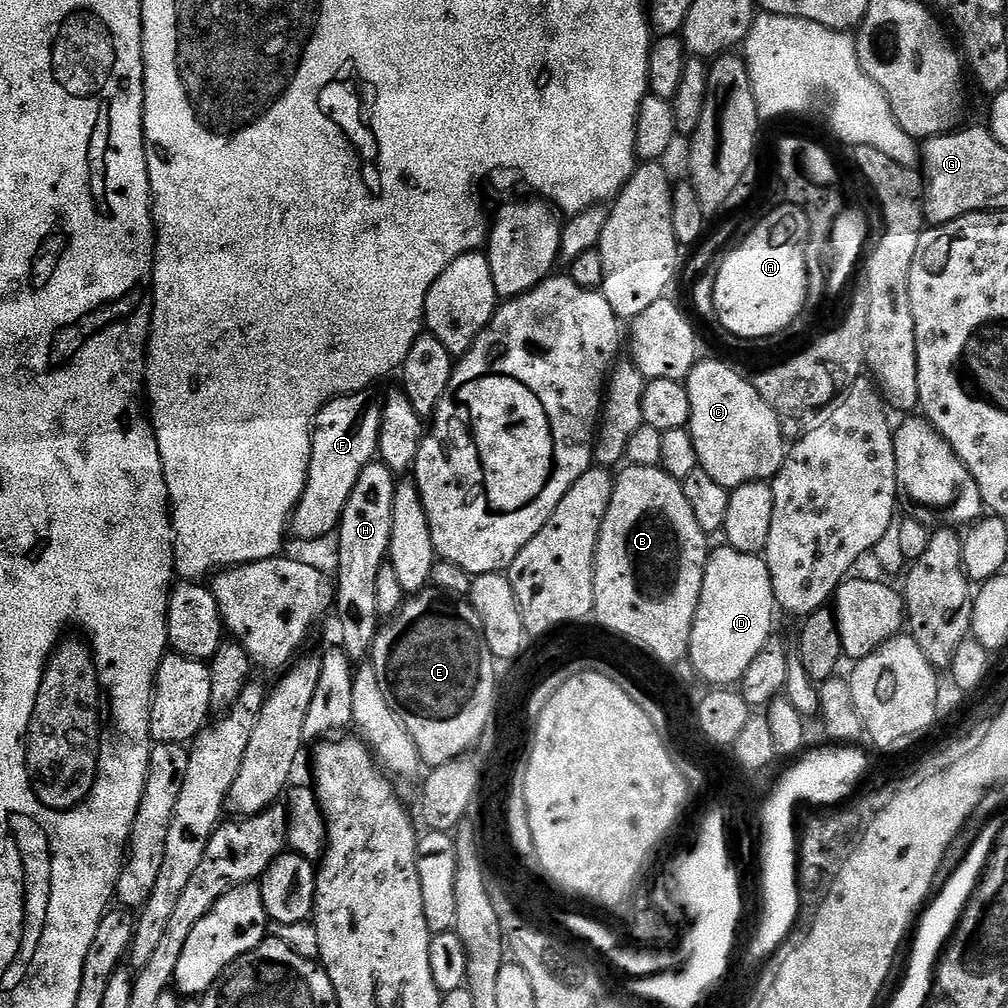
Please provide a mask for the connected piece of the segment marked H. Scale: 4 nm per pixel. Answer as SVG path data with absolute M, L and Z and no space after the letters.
M373 462L367 464L358 474L358 482L354 482L354 490L350 490L350 498L340 515L340 526L338 537L340 541L336 544L336 572L334 571L334 587L336 589L336 599L334 601L334 617L340 623L339 647L354 662L364 662L369 659L372 643L376 633L382 627L382 617L378 614L376 604L376 580L378 570L387 561L390 542L392 541L392 531L394 530L394 494L398 483L397 473L392 472L386 465Z

